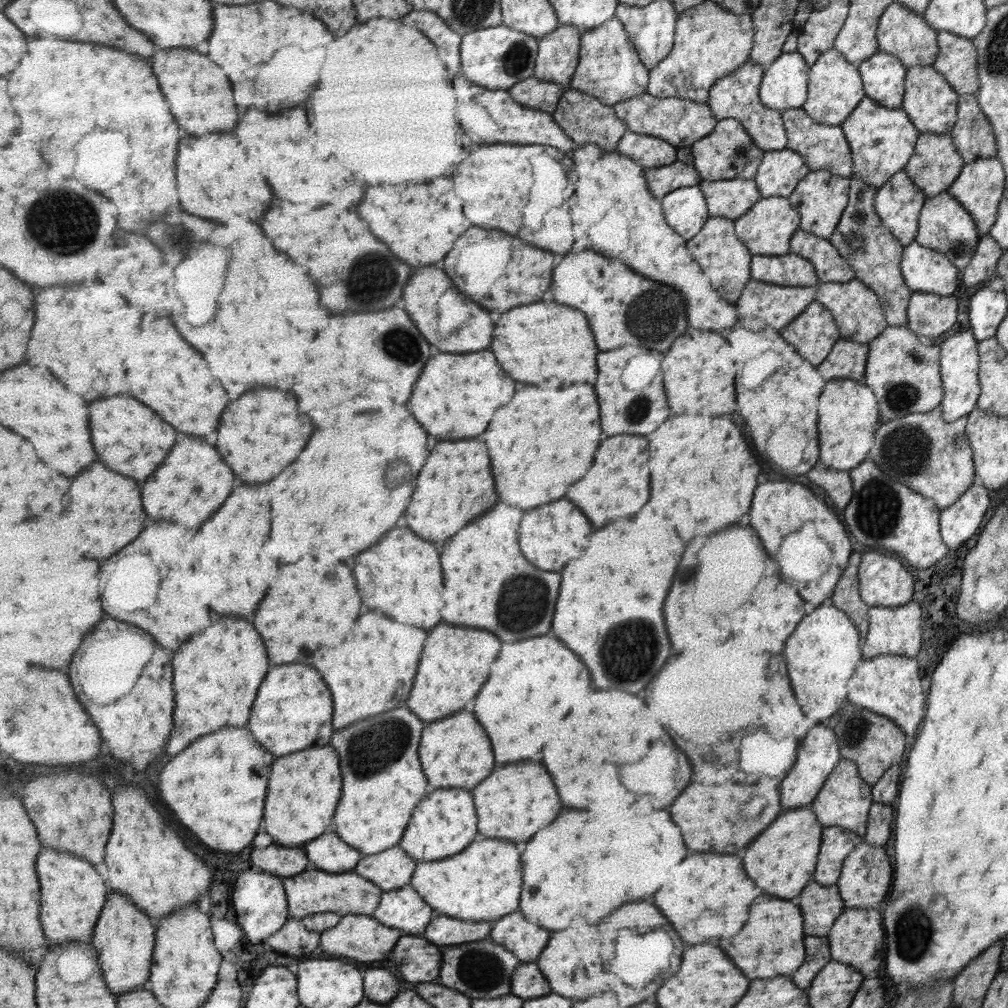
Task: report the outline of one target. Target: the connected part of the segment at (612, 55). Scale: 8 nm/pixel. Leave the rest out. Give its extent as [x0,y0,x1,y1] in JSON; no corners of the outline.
[571,15,650,106]

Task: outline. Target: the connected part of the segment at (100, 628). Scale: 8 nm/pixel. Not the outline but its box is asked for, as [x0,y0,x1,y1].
[69,616,175,760]

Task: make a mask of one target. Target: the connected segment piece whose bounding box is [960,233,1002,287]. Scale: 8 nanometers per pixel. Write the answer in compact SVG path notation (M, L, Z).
M988 235L978 238L977 244L969 262L961 270L960 282L965 286L973 286L982 281L991 279L997 259L1002 255L1001 247Z

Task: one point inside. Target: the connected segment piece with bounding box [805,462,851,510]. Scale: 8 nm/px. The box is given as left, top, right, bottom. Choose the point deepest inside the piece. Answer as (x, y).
(836, 484)

